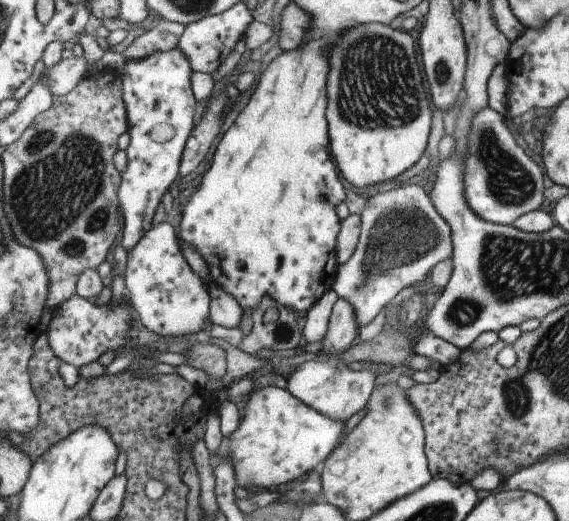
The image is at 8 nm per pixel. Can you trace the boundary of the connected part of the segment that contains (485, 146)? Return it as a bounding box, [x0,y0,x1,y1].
[462,108,543,226]

